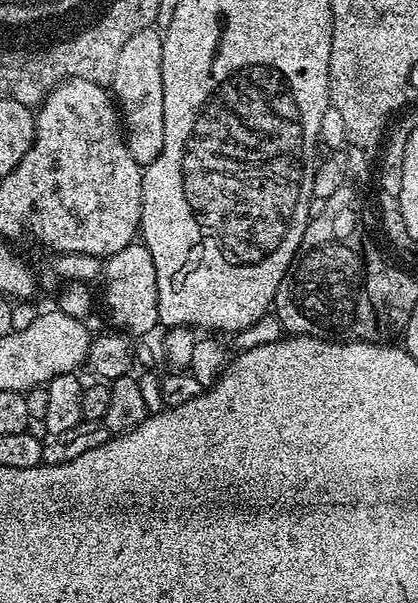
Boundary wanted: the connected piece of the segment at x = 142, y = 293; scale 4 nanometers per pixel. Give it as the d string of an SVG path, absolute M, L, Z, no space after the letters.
M134 242L110 255L104 262L105 302L112 320L118 325L116 327L130 335L147 334L157 328L158 281L150 250L142 242Z

